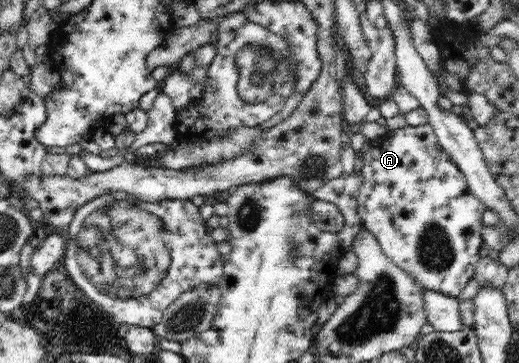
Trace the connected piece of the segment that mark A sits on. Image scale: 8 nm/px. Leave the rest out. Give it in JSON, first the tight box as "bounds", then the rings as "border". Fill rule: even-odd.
{"bounds":[357,123,486,298],"border":[[[427,123],[417,127],[405,126],[393,130],[388,136],[378,140],[371,148],[364,150],[361,157],[363,166],[360,174],[361,184],[359,187],[359,195],[357,196],[357,203],[358,214],[360,215],[363,228],[371,232],[375,238],[377,238],[377,242],[381,244],[383,253],[391,259],[400,270],[411,275],[416,283],[424,287],[425,290],[431,290],[458,298],[465,285],[467,285],[467,281],[473,277],[475,265],[481,258],[479,256],[479,249],[481,249],[481,243],[484,242],[481,237],[481,231],[483,226],[482,218],[486,205],[471,193],[468,183],[466,182],[466,177],[455,163],[452,162],[450,155],[445,153],[445,150],[439,145],[431,124]]]}

